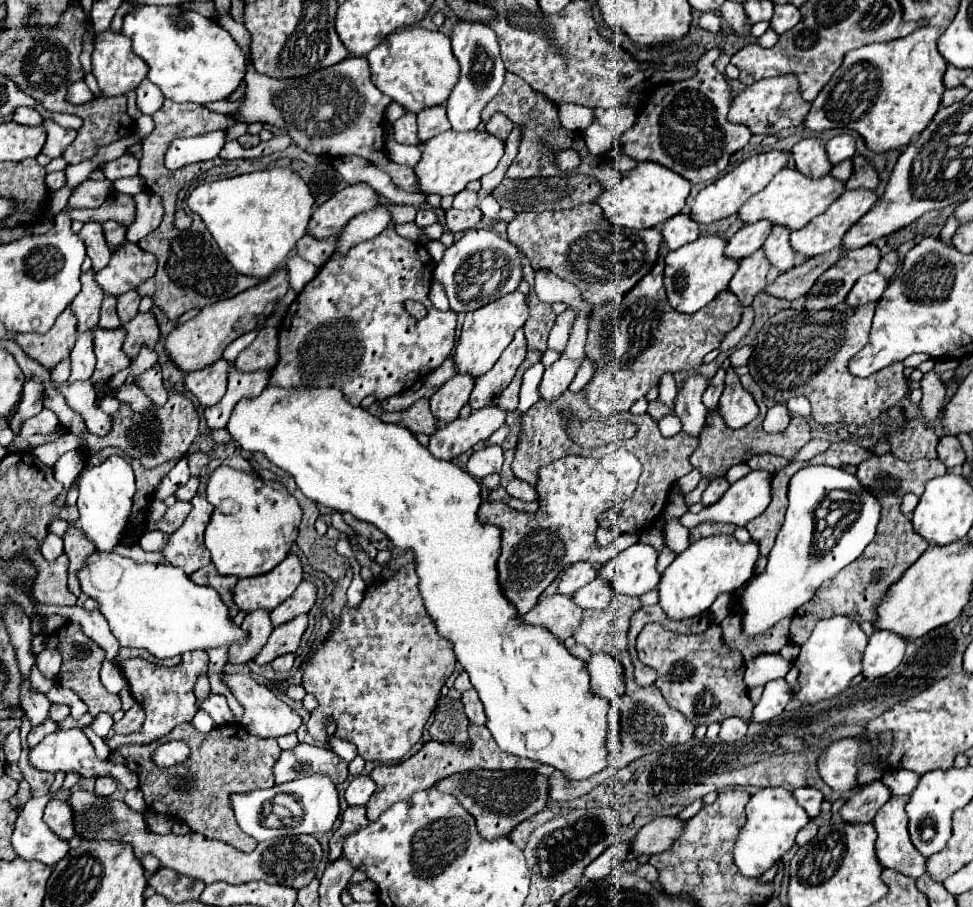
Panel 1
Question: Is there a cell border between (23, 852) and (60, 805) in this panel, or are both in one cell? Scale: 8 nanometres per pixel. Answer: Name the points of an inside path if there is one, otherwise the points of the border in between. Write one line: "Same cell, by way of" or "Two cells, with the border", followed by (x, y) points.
Two cells, with the border (42, 808), (42, 817), (48, 828), (63, 841), (68, 841)

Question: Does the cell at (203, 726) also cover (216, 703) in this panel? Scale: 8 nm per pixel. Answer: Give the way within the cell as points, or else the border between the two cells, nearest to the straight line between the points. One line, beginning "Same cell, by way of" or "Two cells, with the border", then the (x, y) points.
Two cells, with the border (198, 708), (205, 710), (208, 714), (210, 714), (210, 716), (214, 719), (214, 722), (216, 722), (217, 725)

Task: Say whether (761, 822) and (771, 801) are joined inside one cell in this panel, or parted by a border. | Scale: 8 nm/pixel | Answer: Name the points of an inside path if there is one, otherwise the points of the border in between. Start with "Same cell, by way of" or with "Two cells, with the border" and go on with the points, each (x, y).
Same cell, by way of (760, 812)

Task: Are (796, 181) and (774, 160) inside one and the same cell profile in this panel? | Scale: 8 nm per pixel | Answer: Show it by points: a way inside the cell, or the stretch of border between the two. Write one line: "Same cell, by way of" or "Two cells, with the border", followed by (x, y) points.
Two cells, with the border (737, 214), (748, 198), (763, 190), (780, 170), (787, 168)

